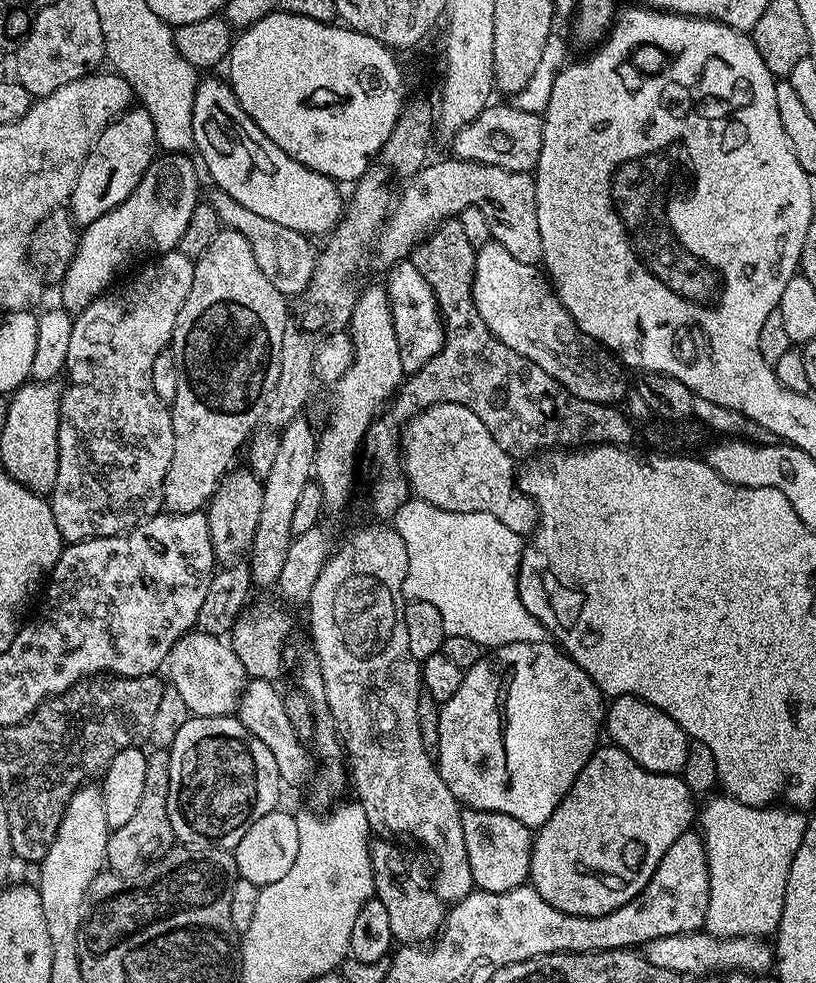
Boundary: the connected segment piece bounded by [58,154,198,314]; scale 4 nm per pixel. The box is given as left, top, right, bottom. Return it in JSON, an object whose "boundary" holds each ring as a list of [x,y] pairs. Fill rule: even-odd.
{"boundary":[[[184,154],[157,155],[146,170],[146,174],[142,174],[142,182],[134,186],[126,202],[102,214],[102,218],[83,225],[80,232],[80,245],[76,247],[74,258],[58,288],[61,300],[59,303],[65,312],[79,314],[83,308],[90,306],[92,300],[101,296],[103,292],[109,291],[117,283],[116,275],[123,268],[130,267],[139,256],[152,258],[157,254],[173,251],[179,245],[182,234],[186,231],[186,225],[190,223],[190,214],[194,214],[194,206],[198,202],[195,186],[188,184],[188,159],[189,157]]]}

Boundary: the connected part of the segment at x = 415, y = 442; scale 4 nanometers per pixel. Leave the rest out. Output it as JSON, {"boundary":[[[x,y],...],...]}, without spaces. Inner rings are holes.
{"boundary":[[[431,404],[429,408],[417,412],[414,419],[407,421],[403,428],[404,433],[400,436],[400,452],[404,455],[402,475],[408,482],[409,493],[415,499],[428,502],[430,506],[438,506],[442,510],[450,510],[451,512],[485,512],[486,514],[494,514],[494,518],[498,518],[498,522],[510,526],[510,530],[514,530],[521,538],[527,537],[536,531],[536,526],[540,523],[540,512],[536,508],[536,501],[527,492],[520,489],[517,461],[506,450],[502,450],[502,446],[498,446],[498,442],[494,442],[494,434],[490,434],[490,430],[486,430],[486,422],[482,422],[482,418],[478,418],[478,414],[474,414],[474,410],[470,410],[461,404]]]}

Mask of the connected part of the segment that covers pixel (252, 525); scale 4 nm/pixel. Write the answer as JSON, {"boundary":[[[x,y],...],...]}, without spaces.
{"boundary":[[[247,467],[239,468],[229,471],[228,475],[220,481],[216,493],[206,508],[210,540],[214,546],[216,563],[220,566],[237,564],[249,555],[254,542],[254,530],[258,530],[258,517],[262,515],[264,485]]]}

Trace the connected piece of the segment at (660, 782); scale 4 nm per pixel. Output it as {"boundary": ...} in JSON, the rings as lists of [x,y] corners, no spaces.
{"boundary":[[[615,746],[604,747],[597,747],[590,758],[590,762],[586,762],[586,766],[582,766],[582,774],[578,774],[578,778],[566,794],[566,798],[562,798],[558,810],[554,810],[554,814],[550,814],[550,818],[546,818],[543,826],[535,829],[532,842],[532,857],[530,858],[530,870],[528,871],[531,888],[538,894],[542,894],[542,898],[546,898],[546,902],[550,902],[550,906],[554,906],[571,916],[610,914],[621,908],[626,902],[630,902],[651,882],[654,870],[658,870],[658,862],[662,862],[666,850],[670,850],[670,846],[674,846],[674,842],[678,842],[680,835],[689,831],[694,824],[694,812],[692,816],[694,794],[686,786],[683,778],[679,775],[667,776],[666,774],[651,772],[642,766],[638,766],[638,762],[634,762],[634,758],[630,758],[630,754],[626,754],[621,748]]]}

